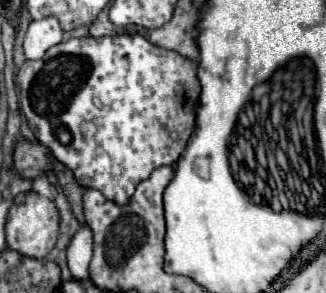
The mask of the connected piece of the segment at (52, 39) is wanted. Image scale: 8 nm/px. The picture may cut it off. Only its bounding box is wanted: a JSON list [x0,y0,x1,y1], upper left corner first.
[24,17,62,59]

